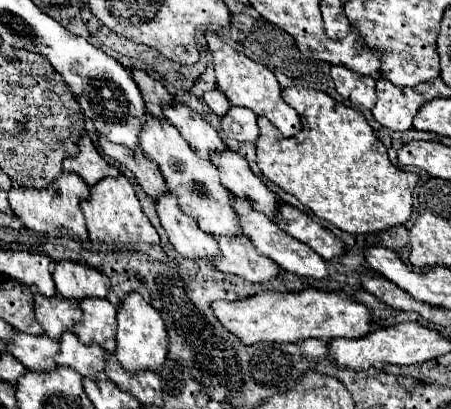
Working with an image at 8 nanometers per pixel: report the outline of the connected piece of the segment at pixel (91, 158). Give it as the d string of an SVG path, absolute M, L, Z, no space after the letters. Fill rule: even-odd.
M87 134L81 136L77 146L79 146L79 152L63 160L63 170L79 174L87 182L87 186L93 186L105 176L119 176L119 170L97 152L97 148L93 146Z

